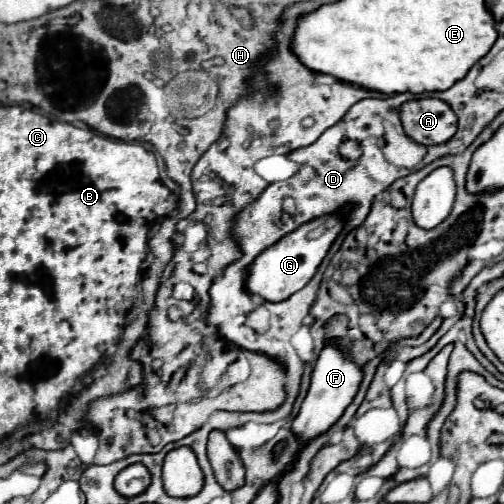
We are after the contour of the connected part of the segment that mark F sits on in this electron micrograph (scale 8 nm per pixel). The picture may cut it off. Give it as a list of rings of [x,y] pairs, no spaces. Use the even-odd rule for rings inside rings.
[[[329,343],[323,347],[323,351],[315,363],[315,371],[311,375],[309,393],[301,405],[299,415],[295,417],[295,421],[291,425],[291,431],[297,435],[301,445],[307,445],[315,437],[327,433],[337,423],[337,419],[343,415],[343,411],[349,407],[349,403],[357,395],[361,381],[363,381],[361,369],[349,361],[349,357],[341,345]]]

